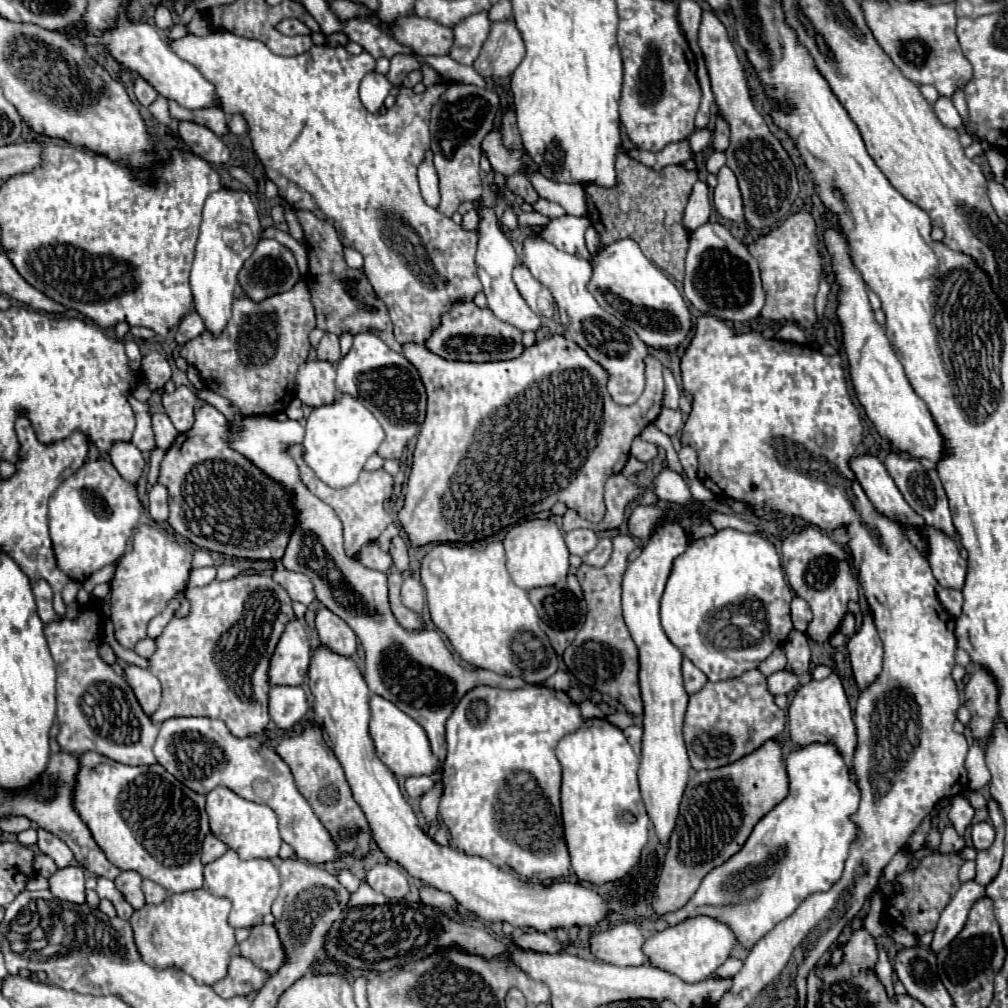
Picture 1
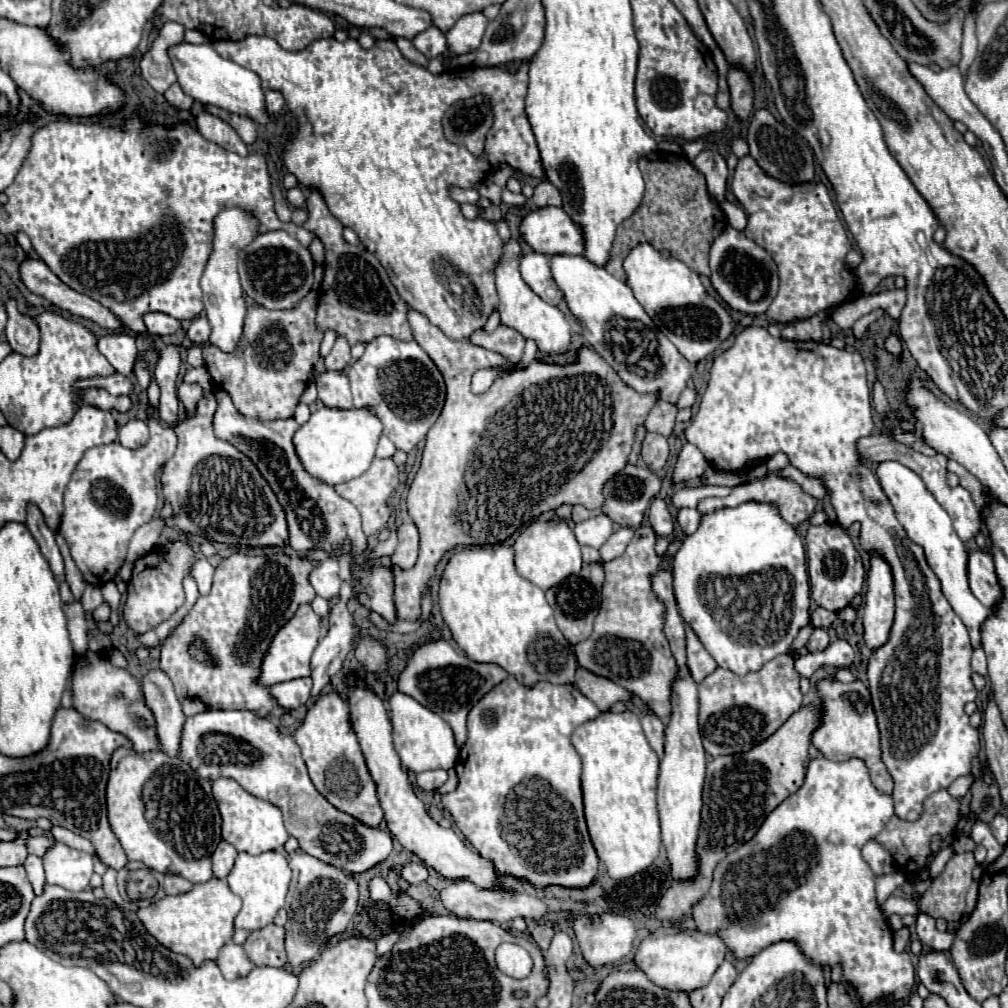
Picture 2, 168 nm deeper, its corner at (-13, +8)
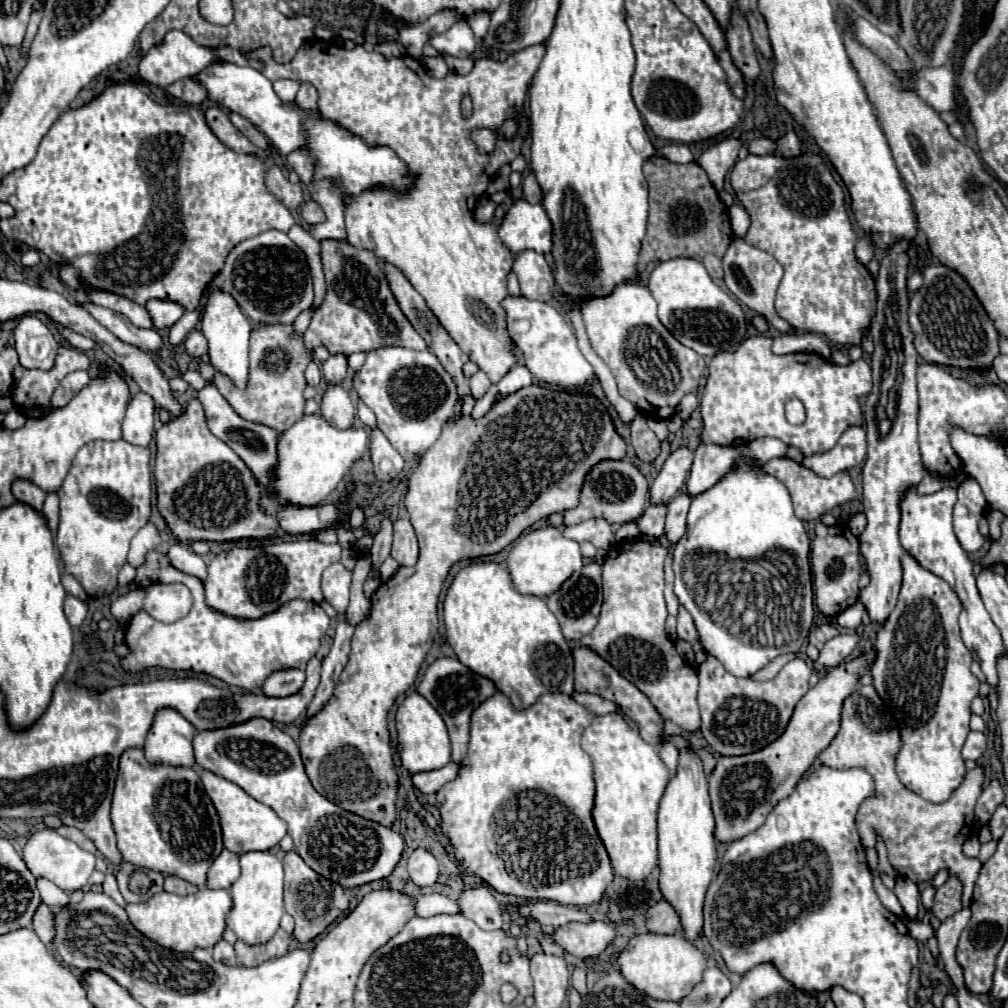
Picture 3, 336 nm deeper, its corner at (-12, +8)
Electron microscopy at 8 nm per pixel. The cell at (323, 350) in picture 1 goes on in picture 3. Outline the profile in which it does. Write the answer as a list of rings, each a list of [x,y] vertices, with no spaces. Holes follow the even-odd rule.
[[[332,355],[326,363],[322,363],[322,375],[328,383],[342,383],[348,375],[348,359],[344,355]]]

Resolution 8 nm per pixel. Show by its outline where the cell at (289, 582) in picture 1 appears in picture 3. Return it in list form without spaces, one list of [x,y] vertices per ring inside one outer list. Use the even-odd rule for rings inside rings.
[[[332,563],[324,571],[324,575],[322,575],[322,593],[324,593],[324,599],[338,613],[344,613],[348,609],[350,585],[352,585],[352,571],[346,569],[342,563]]]

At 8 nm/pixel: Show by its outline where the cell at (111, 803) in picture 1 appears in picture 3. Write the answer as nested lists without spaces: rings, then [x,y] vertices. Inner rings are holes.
[[[128,749],[120,757],[112,795],[112,823],[122,861],[162,875],[176,875],[200,889],[206,887],[210,863],[224,849],[218,815],[204,793],[198,771],[192,767],[152,767],[142,749]]]

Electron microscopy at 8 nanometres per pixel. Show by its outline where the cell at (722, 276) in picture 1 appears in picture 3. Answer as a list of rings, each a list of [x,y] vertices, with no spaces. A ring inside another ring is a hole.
[[[734,239],[732,245],[728,247],[726,255],[724,255],[724,281],[726,287],[742,301],[746,303],[750,309],[754,309],[756,313],[760,313],[766,321],[770,321],[780,333],[792,333],[794,327],[790,327],[790,323],[786,323],[784,319],[780,319],[774,311],[774,297],[776,297],[776,289],[778,283],[782,279],[782,265],[766,251],[760,251],[752,245],[748,245],[744,239]]]

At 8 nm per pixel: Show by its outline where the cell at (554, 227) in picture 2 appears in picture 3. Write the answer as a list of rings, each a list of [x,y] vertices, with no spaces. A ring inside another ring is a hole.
[[[518,199],[508,209],[498,225],[498,237],[512,255],[518,255],[526,249],[544,255],[552,251],[552,223],[548,221],[544,207],[526,203],[524,199]]]

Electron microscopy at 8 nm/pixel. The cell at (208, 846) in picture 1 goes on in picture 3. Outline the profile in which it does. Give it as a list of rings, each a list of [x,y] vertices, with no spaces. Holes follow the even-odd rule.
[[[222,851],[218,859],[212,863],[208,869],[208,887],[210,889],[230,889],[232,883],[240,875],[240,865],[238,865],[238,855],[232,851]]]

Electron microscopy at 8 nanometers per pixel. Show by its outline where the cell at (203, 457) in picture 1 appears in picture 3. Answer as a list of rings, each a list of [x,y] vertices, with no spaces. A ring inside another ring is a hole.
[[[198,399],[190,401],[190,405],[186,407],[184,415],[180,415],[178,419],[172,419],[170,423],[162,425],[158,431],[156,431],[156,461],[154,461],[154,479],[156,479],[156,507],[160,511],[160,515],[164,517],[164,521],[168,523],[172,535],[182,541],[182,543],[188,543],[188,541],[238,541],[238,539],[262,539],[262,537],[272,537],[276,535],[276,529],[278,529],[278,521],[274,521],[274,517],[270,515],[264,515],[258,501],[260,501],[260,485],[258,481],[254,479],[252,471],[246,467],[246,463],[224,443],[220,441],[218,437],[212,435],[212,431],[206,427],[206,419],[204,419],[204,411],[202,411],[202,405]]]

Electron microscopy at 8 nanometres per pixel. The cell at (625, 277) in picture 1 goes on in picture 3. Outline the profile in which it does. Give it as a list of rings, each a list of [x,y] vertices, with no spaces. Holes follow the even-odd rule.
[[[670,259],[658,263],[650,273],[648,289],[658,303],[662,325],[686,347],[704,357],[714,357],[722,351],[736,351],[746,339],[748,321],[740,303],[720,289],[708,275],[706,267],[694,259]]]

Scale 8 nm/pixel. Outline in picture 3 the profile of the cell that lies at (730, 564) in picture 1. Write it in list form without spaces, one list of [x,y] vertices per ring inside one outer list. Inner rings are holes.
[[[744,455],[738,457],[736,467],[714,487],[692,497],[686,533],[674,549],[674,593],[694,617],[700,643],[706,653],[714,655],[726,671],[736,677],[750,677],[778,655],[800,651],[814,619],[808,555],[810,537],[804,523],[794,515],[786,485],[762,471],[762,467]],[[776,607],[782,607],[782,613],[778,613]]]

